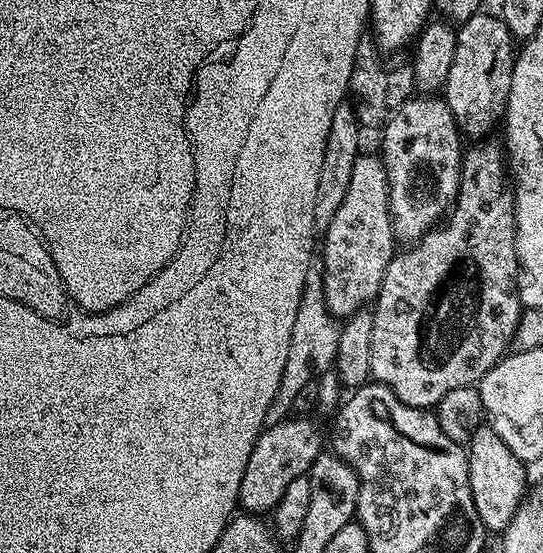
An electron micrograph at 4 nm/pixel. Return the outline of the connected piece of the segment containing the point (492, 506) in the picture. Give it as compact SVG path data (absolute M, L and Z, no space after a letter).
M481 425L474 430L472 439L467 444L467 454L475 509L483 521L486 532L504 532L511 517L515 517L517 506L527 494L526 464L503 443L489 425Z

